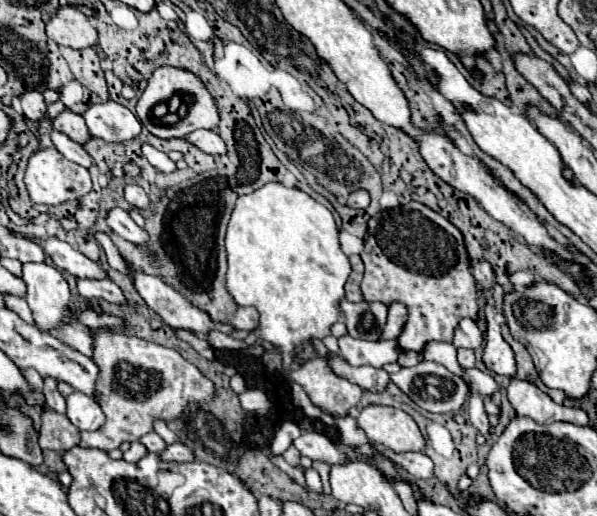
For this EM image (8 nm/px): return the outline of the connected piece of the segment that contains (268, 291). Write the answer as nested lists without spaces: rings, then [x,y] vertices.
[[[268,183],[254,193],[238,197],[224,241],[228,259],[228,293],[238,307],[256,307],[256,311],[260,313],[258,329],[252,331],[244,341],[249,345],[256,341],[276,345],[282,353],[282,373],[287,376],[293,356],[302,349],[302,343],[328,337],[330,327],[342,317],[338,303],[344,297],[344,283],[350,275],[350,263],[340,249],[336,221],[324,205],[320,205],[300,189],[288,189],[282,183]]]

